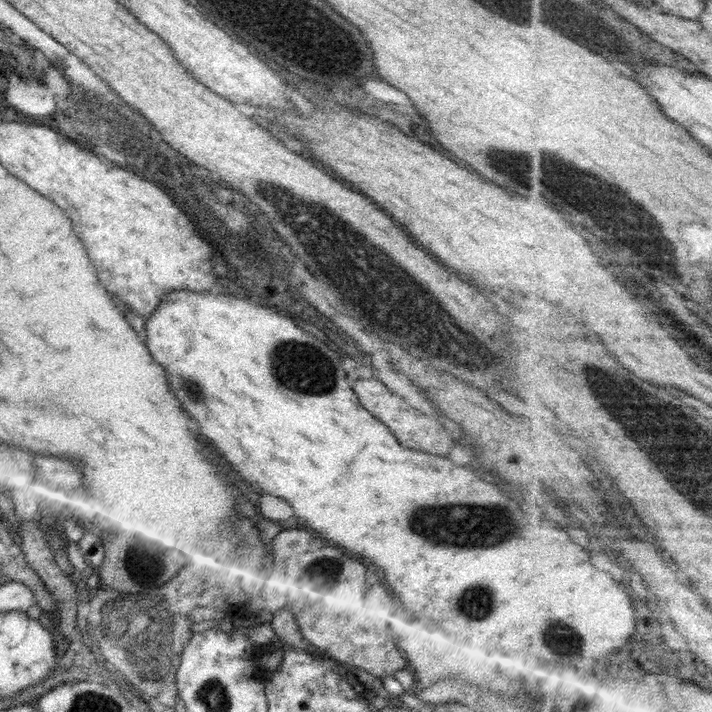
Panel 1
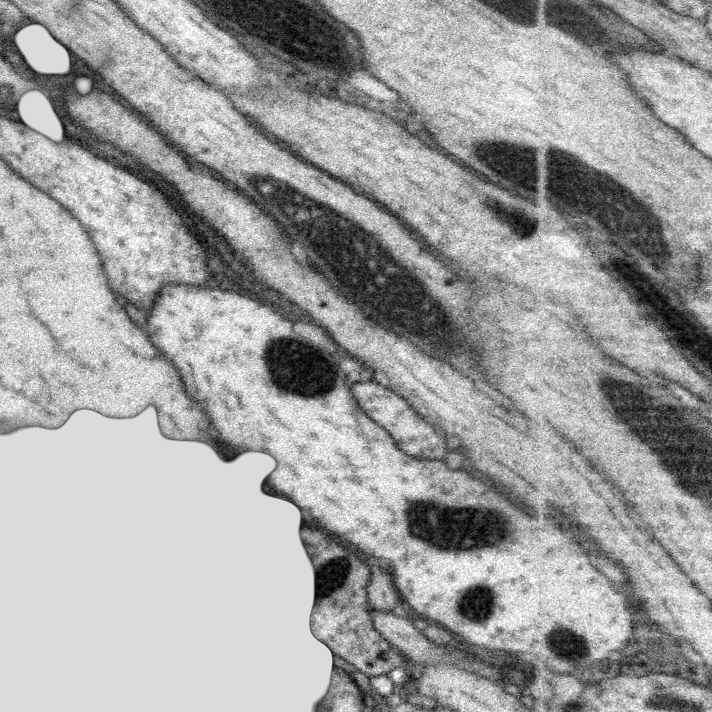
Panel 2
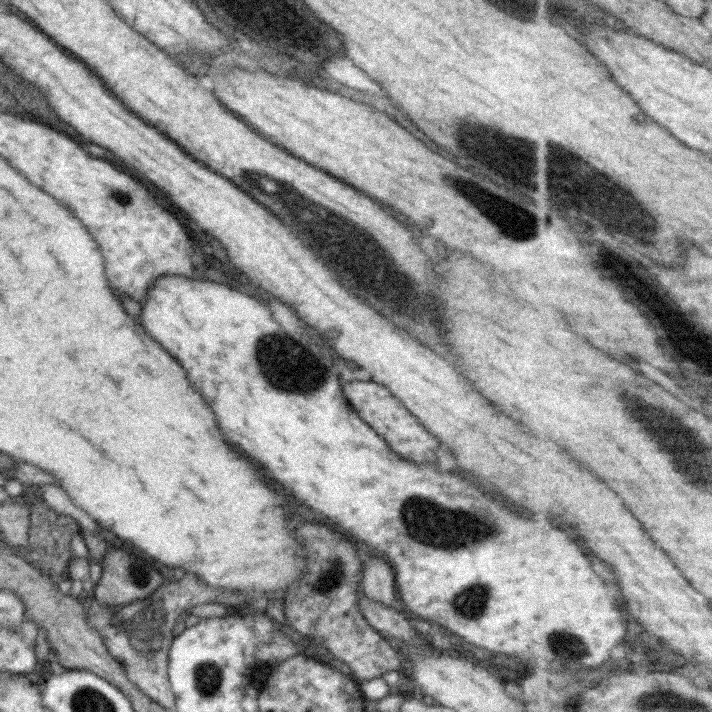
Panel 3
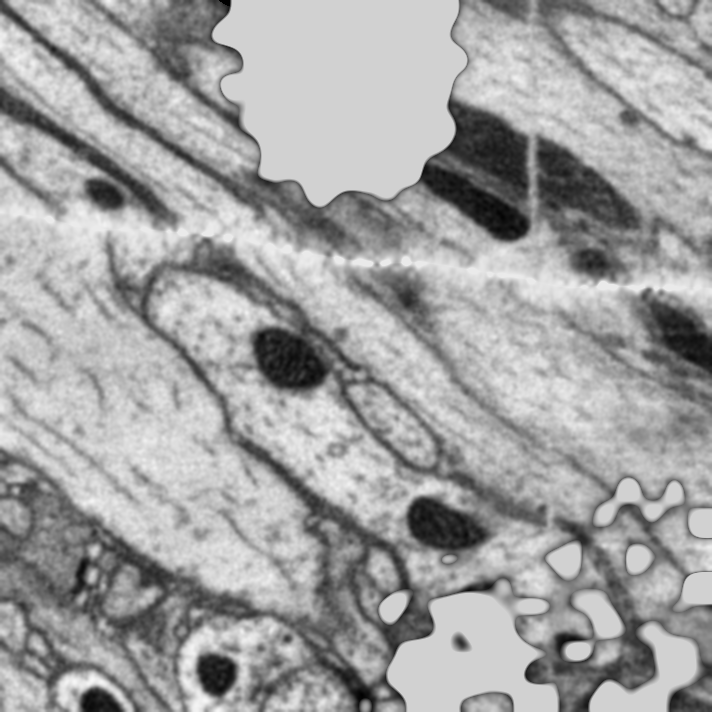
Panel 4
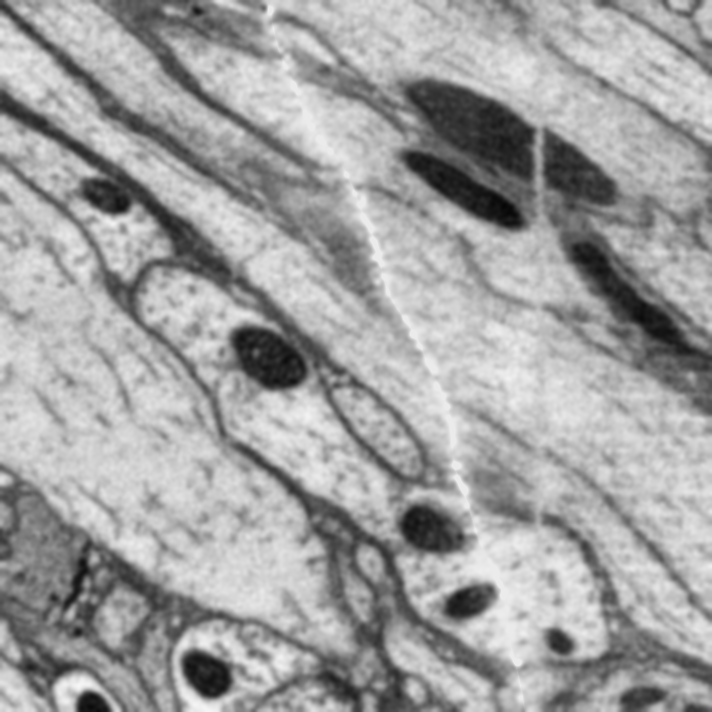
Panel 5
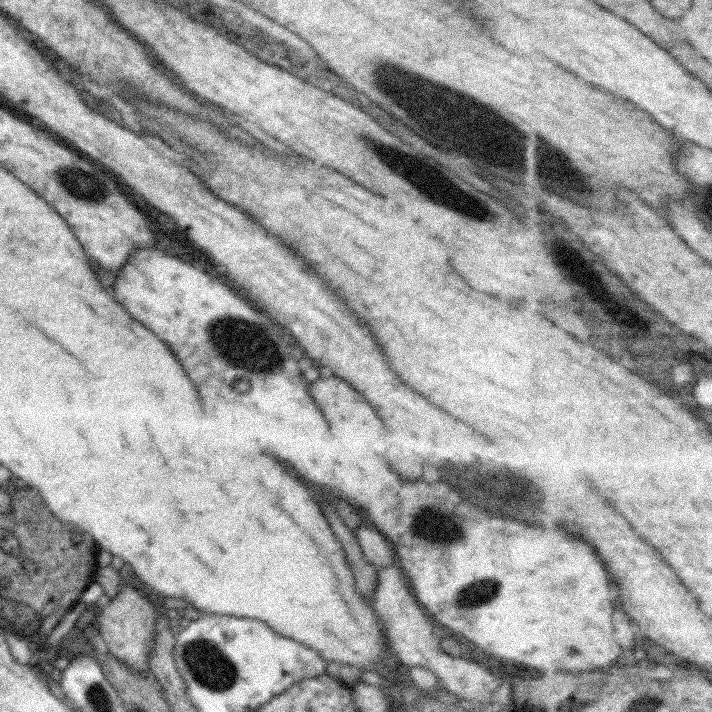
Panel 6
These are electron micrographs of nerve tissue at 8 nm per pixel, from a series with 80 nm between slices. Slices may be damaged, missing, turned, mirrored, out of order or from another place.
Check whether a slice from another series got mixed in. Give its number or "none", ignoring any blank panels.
none

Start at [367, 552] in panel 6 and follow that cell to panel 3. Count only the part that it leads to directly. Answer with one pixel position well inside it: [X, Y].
[376, 579]

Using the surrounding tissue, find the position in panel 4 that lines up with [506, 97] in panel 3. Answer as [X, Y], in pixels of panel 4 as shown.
[497, 96]

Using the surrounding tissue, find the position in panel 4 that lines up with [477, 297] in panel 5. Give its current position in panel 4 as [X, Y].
[488, 302]

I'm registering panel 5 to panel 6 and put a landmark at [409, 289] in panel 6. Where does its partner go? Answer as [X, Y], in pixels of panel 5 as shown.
[415, 284]

